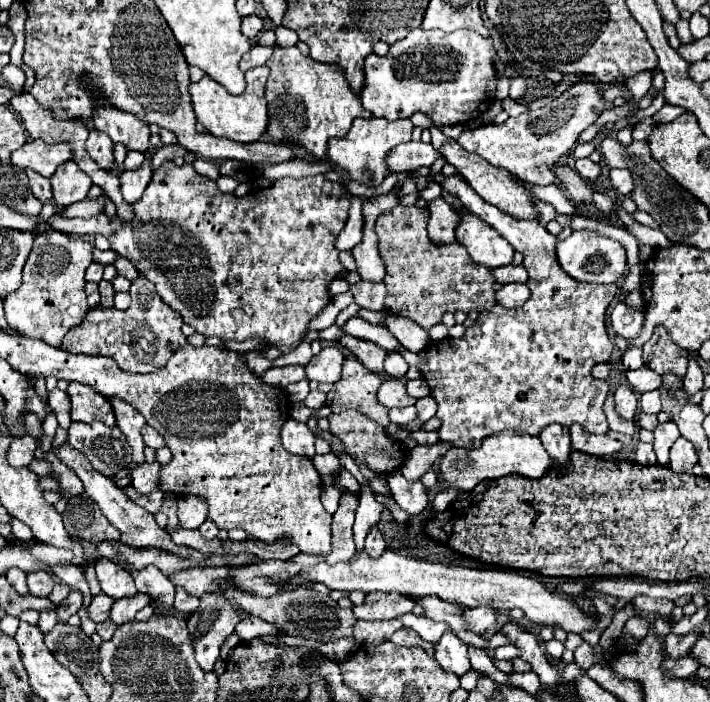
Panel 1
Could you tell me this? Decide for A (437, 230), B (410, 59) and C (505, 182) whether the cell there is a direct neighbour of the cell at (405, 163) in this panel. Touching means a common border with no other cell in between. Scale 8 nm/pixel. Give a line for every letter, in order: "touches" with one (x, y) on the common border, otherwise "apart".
A: apart
B: apart
C: touches (436, 149)

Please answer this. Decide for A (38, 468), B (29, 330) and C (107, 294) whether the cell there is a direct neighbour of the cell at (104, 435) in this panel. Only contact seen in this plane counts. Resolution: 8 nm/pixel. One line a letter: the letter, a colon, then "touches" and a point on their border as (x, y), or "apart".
A: apart
B: apart
C: apart

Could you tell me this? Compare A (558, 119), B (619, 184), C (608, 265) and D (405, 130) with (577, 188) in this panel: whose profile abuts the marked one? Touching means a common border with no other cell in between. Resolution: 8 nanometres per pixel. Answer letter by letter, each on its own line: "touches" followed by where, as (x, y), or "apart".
A: touches (553, 171)
B: apart
C: apart
D: apart

